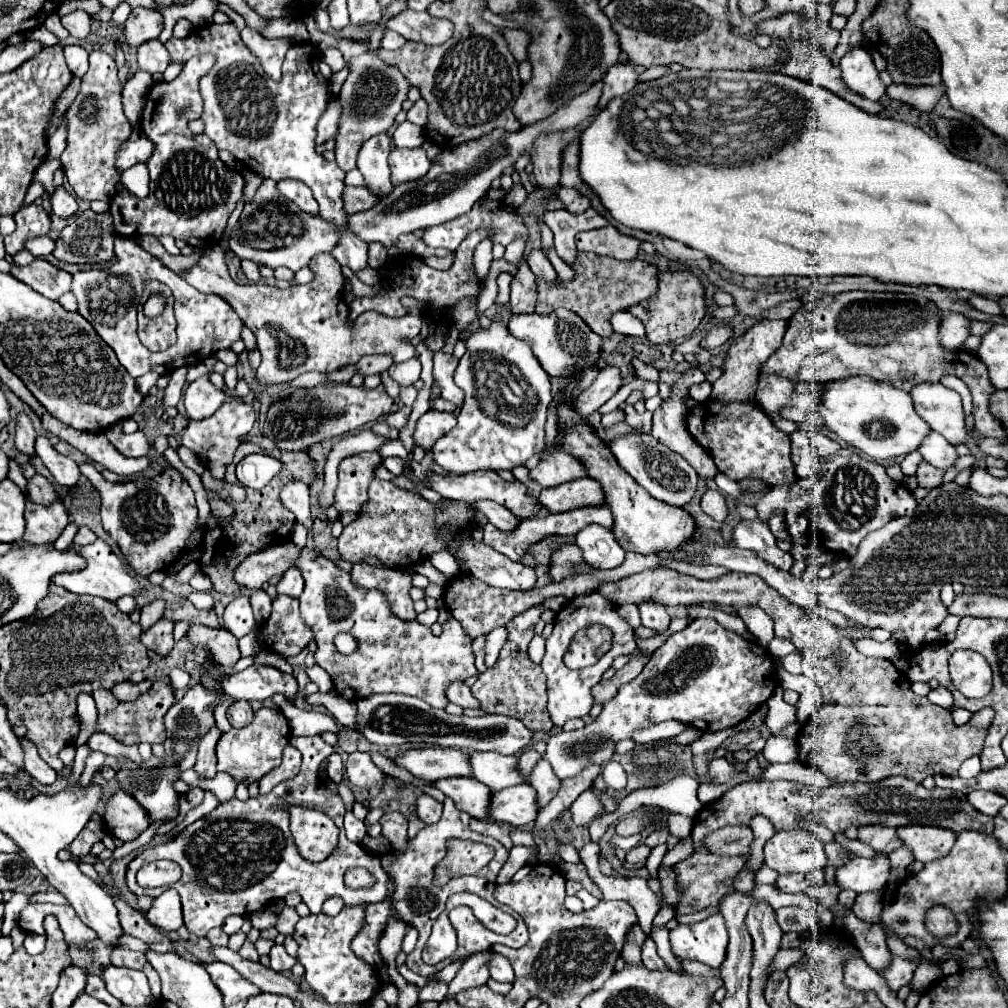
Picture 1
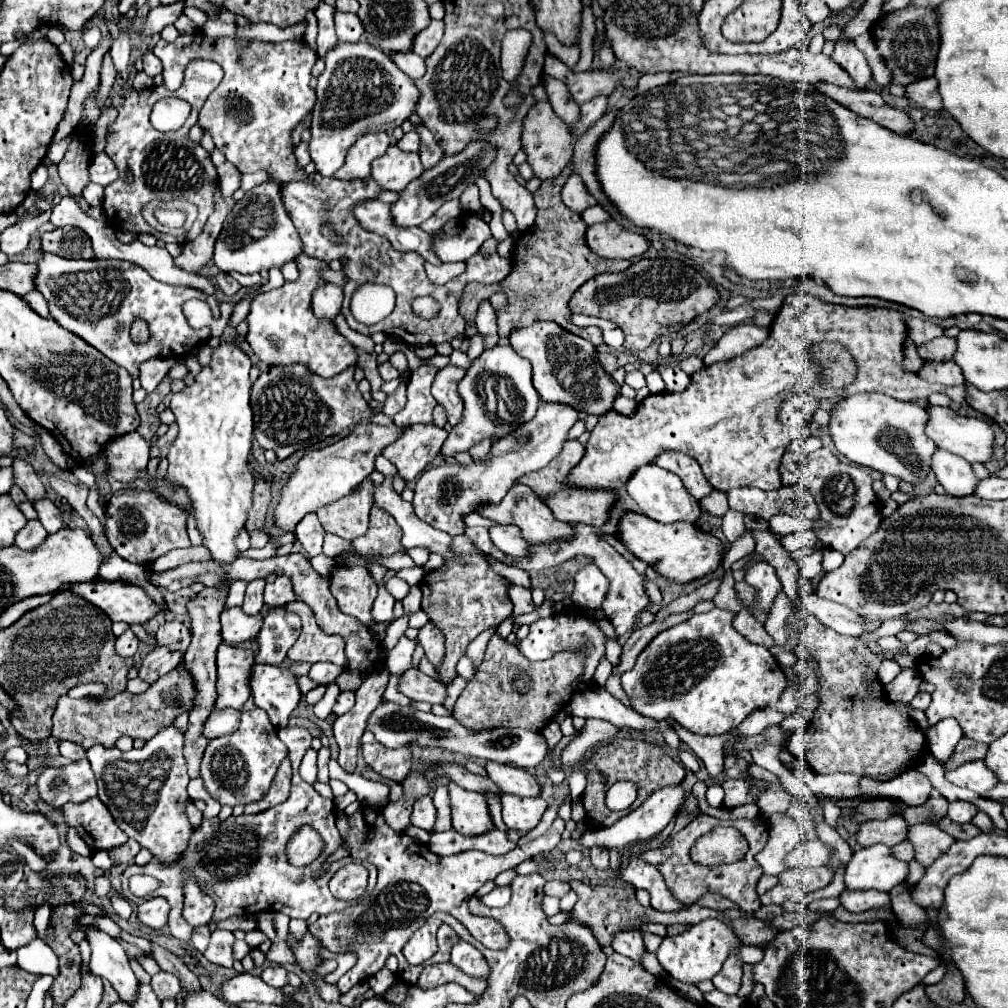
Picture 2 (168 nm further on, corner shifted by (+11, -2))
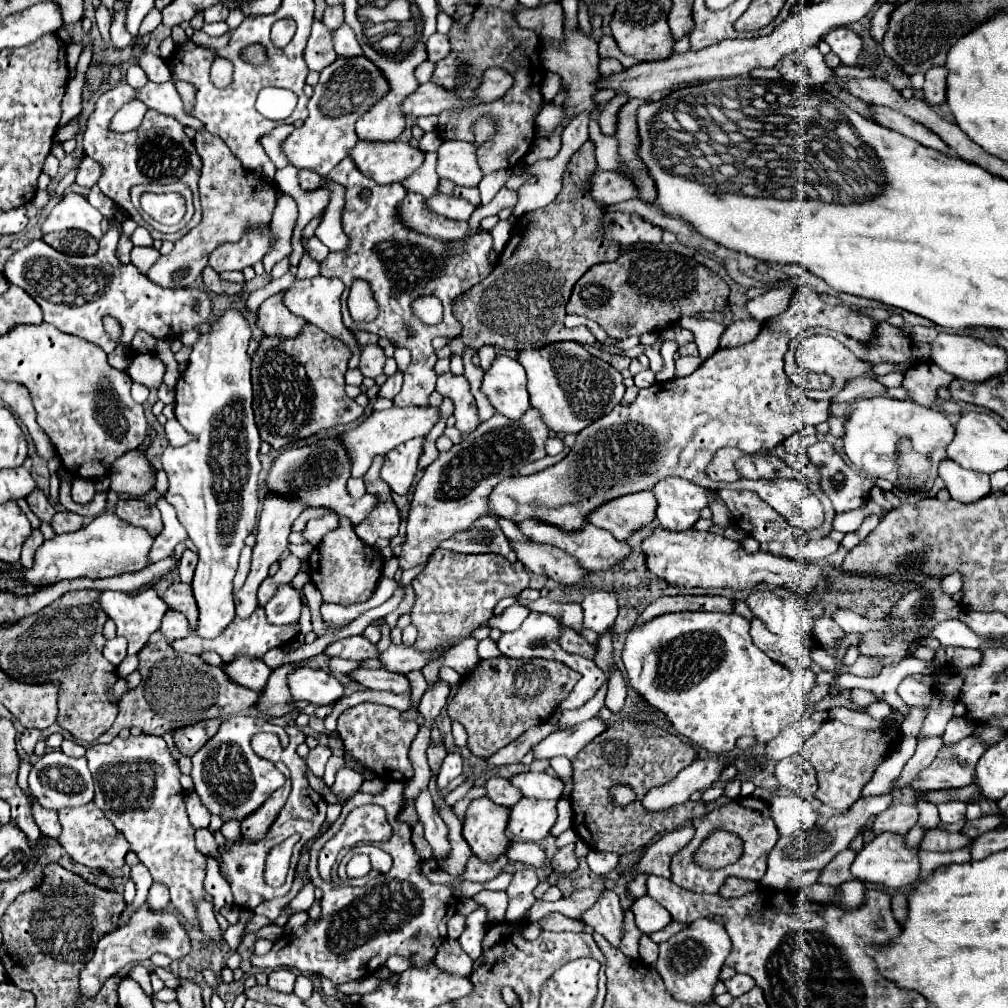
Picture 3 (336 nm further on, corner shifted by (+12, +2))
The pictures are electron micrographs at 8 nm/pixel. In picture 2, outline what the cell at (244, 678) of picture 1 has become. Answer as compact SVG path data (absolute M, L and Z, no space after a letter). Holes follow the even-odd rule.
M255 665L251 673L255 705L269 715L275 727L285 727L291 711L301 701L297 675L275 665Z

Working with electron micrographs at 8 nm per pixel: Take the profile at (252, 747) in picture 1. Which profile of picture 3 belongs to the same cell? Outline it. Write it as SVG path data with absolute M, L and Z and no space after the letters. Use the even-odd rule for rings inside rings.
M236 715L226 719L220 725L218 733L192 757L194 791L200 795L202 803L208 807L212 815L220 815L224 821L244 819L246 815L256 811L272 791L286 783L286 777L276 769L276 765L256 755L256 751L250 745L252 737L262 731L278 735L280 743L288 745L288 735L280 725L274 725L264 717Z

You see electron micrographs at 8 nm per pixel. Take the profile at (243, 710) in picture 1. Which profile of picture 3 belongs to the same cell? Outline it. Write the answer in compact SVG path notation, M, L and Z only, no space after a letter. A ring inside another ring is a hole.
M216 717L216 719L208 719L208 721L198 721L196 725L186 725L184 729L176 729L174 731L176 747L184 755L194 755L196 749L200 749L218 731L220 723L222 723L222 719Z

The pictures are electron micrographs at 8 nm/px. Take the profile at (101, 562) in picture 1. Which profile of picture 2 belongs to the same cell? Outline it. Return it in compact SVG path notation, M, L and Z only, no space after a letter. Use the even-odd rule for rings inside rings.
M99 581L95 585L77 583L71 591L99 607L111 621L123 621L127 625L145 625L163 611L163 607L157 605L139 585Z

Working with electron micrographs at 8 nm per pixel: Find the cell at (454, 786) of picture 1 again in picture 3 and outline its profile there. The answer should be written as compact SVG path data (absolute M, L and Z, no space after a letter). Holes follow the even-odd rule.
M488 797L476 799L468 805L462 835L480 859L494 859L506 851L508 837L504 831L508 813L508 807L500 807Z

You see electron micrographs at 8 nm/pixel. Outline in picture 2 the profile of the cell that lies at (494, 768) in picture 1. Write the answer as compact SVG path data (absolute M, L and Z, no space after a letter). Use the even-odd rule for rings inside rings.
M487 763L485 769L487 769L487 775L503 789L503 793L511 793L519 797L541 795L539 781L525 769L519 769L513 765L497 765L497 763Z

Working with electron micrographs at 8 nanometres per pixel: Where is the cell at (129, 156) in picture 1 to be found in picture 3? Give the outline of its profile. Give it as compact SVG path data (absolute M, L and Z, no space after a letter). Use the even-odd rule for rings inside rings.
M84 157L80 163L80 171L76 175L76 183L80 187L94 187L100 179L100 165L96 165L96 161L92 161L90 157Z

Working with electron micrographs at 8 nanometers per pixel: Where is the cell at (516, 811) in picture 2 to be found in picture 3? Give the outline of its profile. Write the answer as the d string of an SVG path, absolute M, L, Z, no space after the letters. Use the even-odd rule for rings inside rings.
M522 797L512 809L508 831L520 841L542 841L556 821L556 801Z

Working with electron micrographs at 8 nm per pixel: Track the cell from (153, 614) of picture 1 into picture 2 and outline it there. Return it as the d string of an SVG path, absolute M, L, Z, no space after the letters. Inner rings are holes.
M127 629L127 631L115 641L115 651L117 651L117 655L121 655L121 657L133 657L135 651L137 651L137 645L139 645L139 639L133 635L131 629Z

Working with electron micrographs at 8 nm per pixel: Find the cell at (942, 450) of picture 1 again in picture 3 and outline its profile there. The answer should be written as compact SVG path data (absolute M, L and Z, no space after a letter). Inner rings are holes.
M944 459L940 463L940 479L946 483L946 489L950 491L952 499L962 503L972 503L990 493L990 479L984 473L968 471L952 459Z

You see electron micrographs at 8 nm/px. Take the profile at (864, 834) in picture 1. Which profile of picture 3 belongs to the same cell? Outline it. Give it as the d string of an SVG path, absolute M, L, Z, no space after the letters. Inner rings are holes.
M890 805L884 813L878 813L872 823L874 835L880 835L884 831L906 835L910 827L918 821L918 811L914 805Z

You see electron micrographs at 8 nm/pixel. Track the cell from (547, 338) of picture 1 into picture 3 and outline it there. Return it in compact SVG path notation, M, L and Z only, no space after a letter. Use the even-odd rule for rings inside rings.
M556 341L556 345L542 349L522 349L518 361L528 375L530 403L542 413L544 423L554 433L580 433L622 401L624 383L620 371L590 355L584 345L576 341Z

